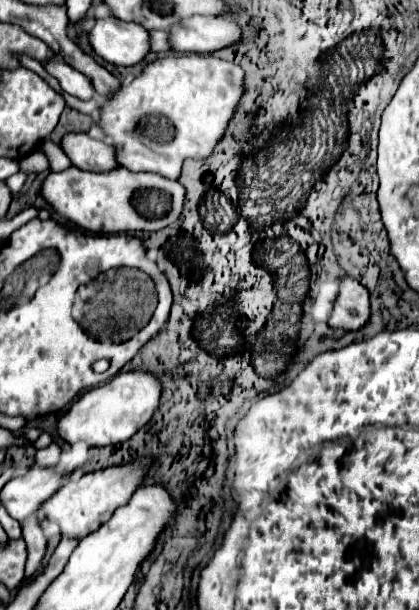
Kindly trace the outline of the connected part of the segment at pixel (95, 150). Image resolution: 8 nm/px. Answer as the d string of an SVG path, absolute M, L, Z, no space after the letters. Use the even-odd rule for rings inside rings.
M101 129L88 132L68 133L61 140L63 152L69 156L73 166L89 172L111 172L119 166L115 160L115 148L111 146L111 137Z

